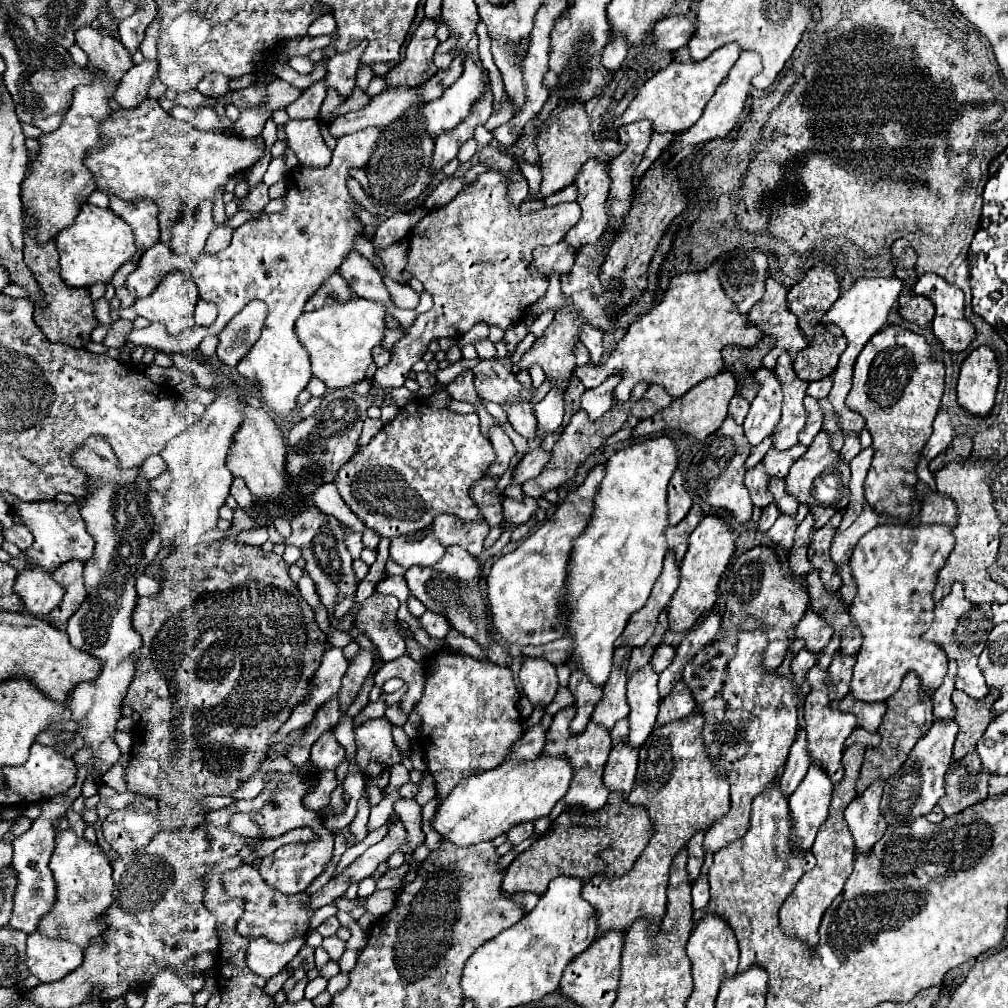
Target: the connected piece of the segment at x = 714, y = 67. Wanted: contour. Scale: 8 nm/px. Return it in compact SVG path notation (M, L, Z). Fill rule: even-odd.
M730 42L730 44L714 50L702 62L696 62L696 60L692 60L692 62L672 62L670 66L656 72L650 80L644 82L644 86L638 90L636 98L630 102L626 112L620 118L616 118L610 124L610 128L618 128L622 124L646 118L654 124L654 132L678 134L678 132L688 130L702 116L704 106L710 102L718 84L726 78L726 74L730 72L734 62L738 60L738 56L740 56L740 46L736 42Z

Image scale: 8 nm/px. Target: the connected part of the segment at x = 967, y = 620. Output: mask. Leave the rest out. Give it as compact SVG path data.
M952 584L952 590L946 598L936 602L934 606L934 622L930 624L928 632L924 634L924 640L934 640L942 644L948 658L954 658L958 662L958 674L956 674L956 688L966 692L972 698L984 698L988 694L988 686L984 682L984 676L978 668L978 656L982 648L986 646L988 630L992 628L992 606L982 604L976 606L970 600L966 600L962 592L962 584Z

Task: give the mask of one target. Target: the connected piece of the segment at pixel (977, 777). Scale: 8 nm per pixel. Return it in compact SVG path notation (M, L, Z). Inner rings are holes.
M978 752L966 754L962 760L950 766L946 774L946 794L938 800L938 806L946 816L954 816L964 808L982 802L988 796L990 772L982 766Z

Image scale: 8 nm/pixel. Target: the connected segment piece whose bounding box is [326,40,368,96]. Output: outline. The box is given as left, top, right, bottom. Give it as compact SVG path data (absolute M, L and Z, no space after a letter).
M362 40L356 48L348 52L340 52L328 60L328 72L326 72L328 88L338 90L338 94L342 96L352 94L356 86L356 70L360 68L366 46L368 46L368 40Z

